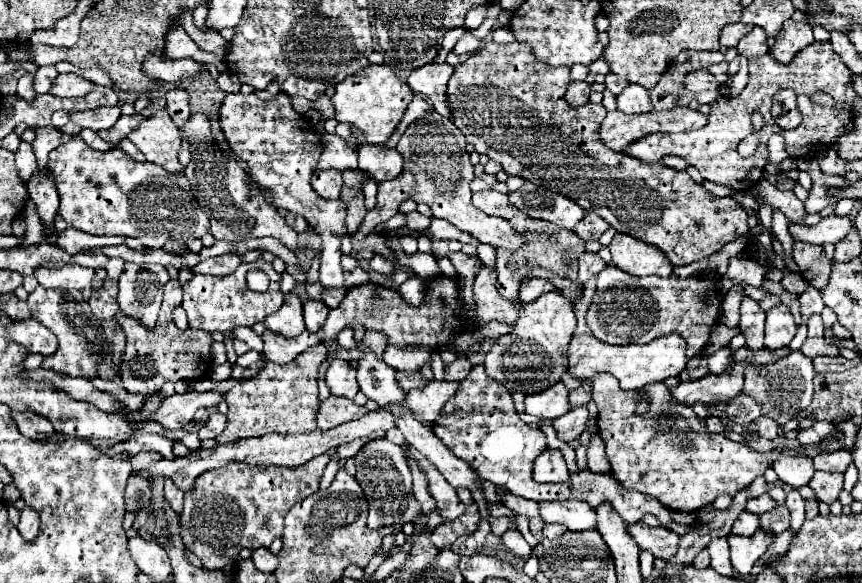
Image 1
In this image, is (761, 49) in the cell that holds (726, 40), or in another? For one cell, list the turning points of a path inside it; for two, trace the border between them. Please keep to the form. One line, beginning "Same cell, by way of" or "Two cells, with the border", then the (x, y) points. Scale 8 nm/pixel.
Two cells, with the border (736, 48), (736, 46), (739, 44), (739, 41), (741, 41), (741, 39), (744, 36), (747, 36), (747, 33), (750, 33), (754, 29), (754, 26)

